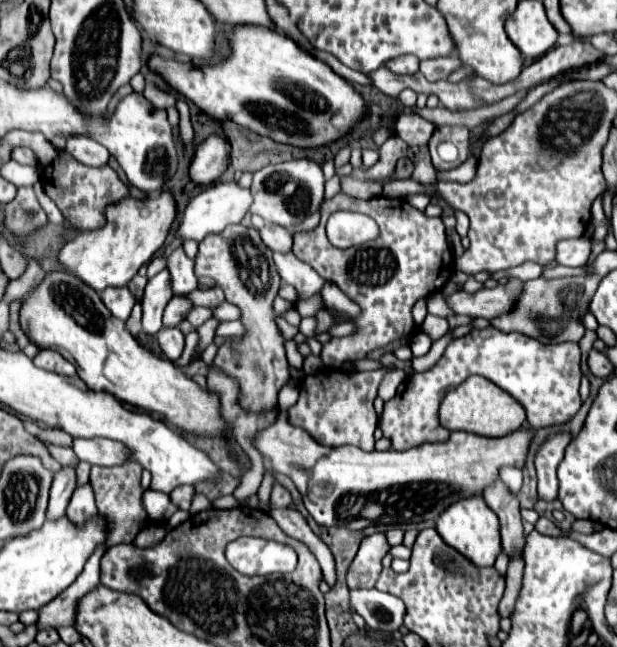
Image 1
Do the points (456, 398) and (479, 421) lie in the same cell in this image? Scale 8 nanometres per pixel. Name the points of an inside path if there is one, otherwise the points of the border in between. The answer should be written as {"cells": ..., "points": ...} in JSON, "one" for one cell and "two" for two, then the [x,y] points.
{"cells":"one","points":[[478,410]]}

